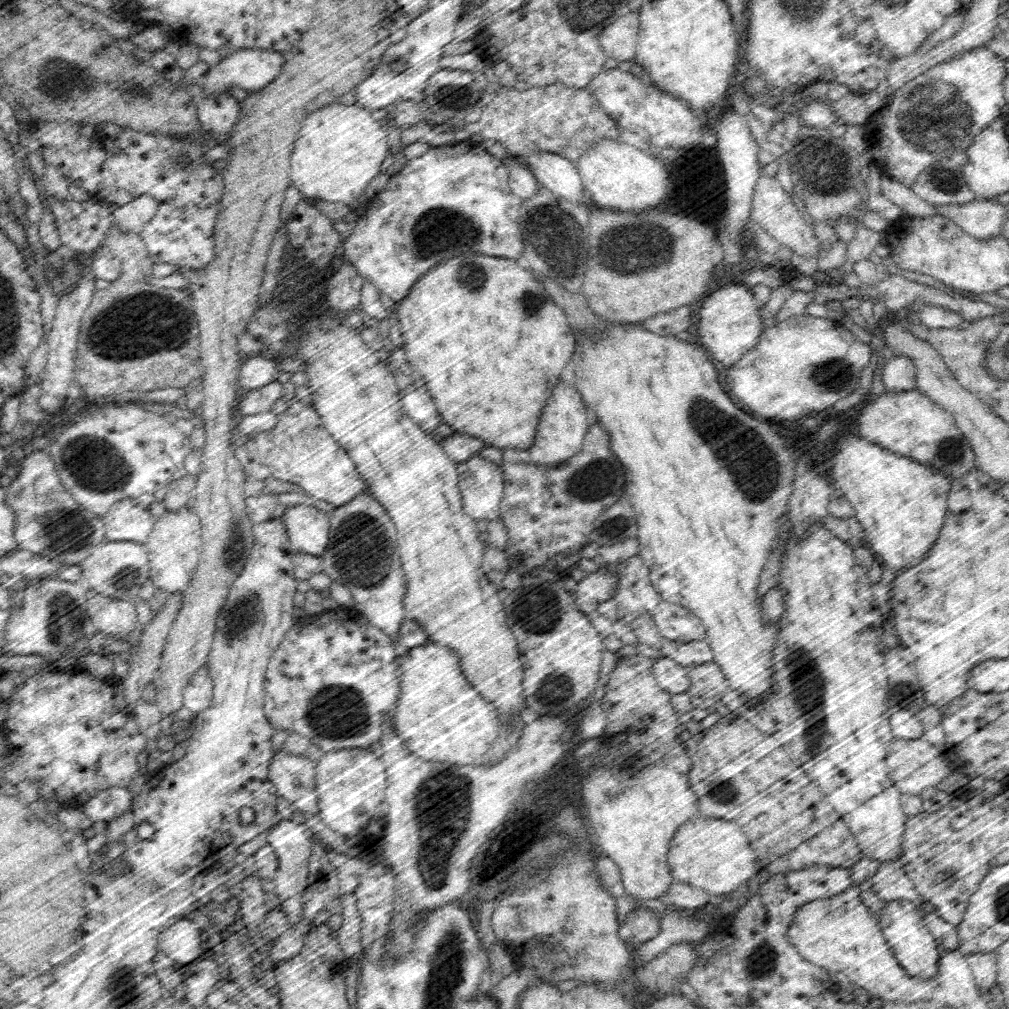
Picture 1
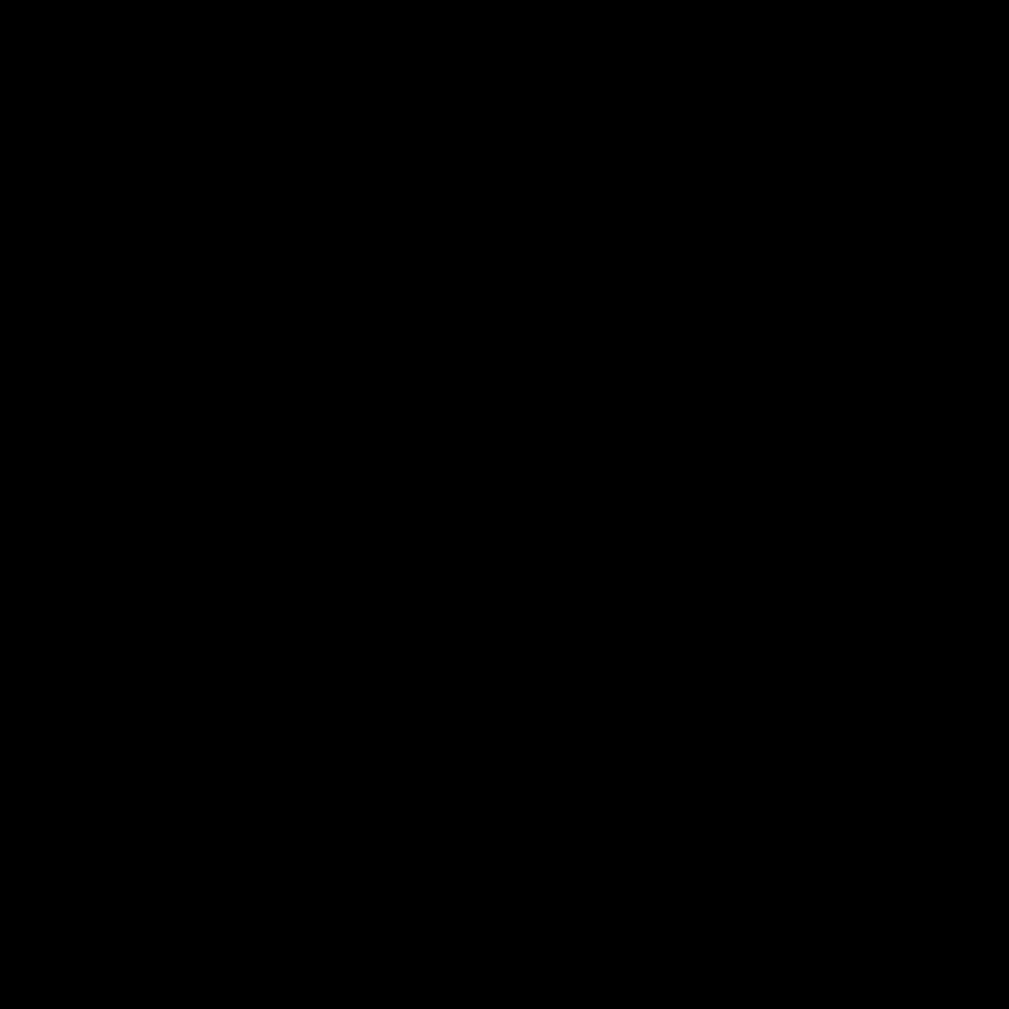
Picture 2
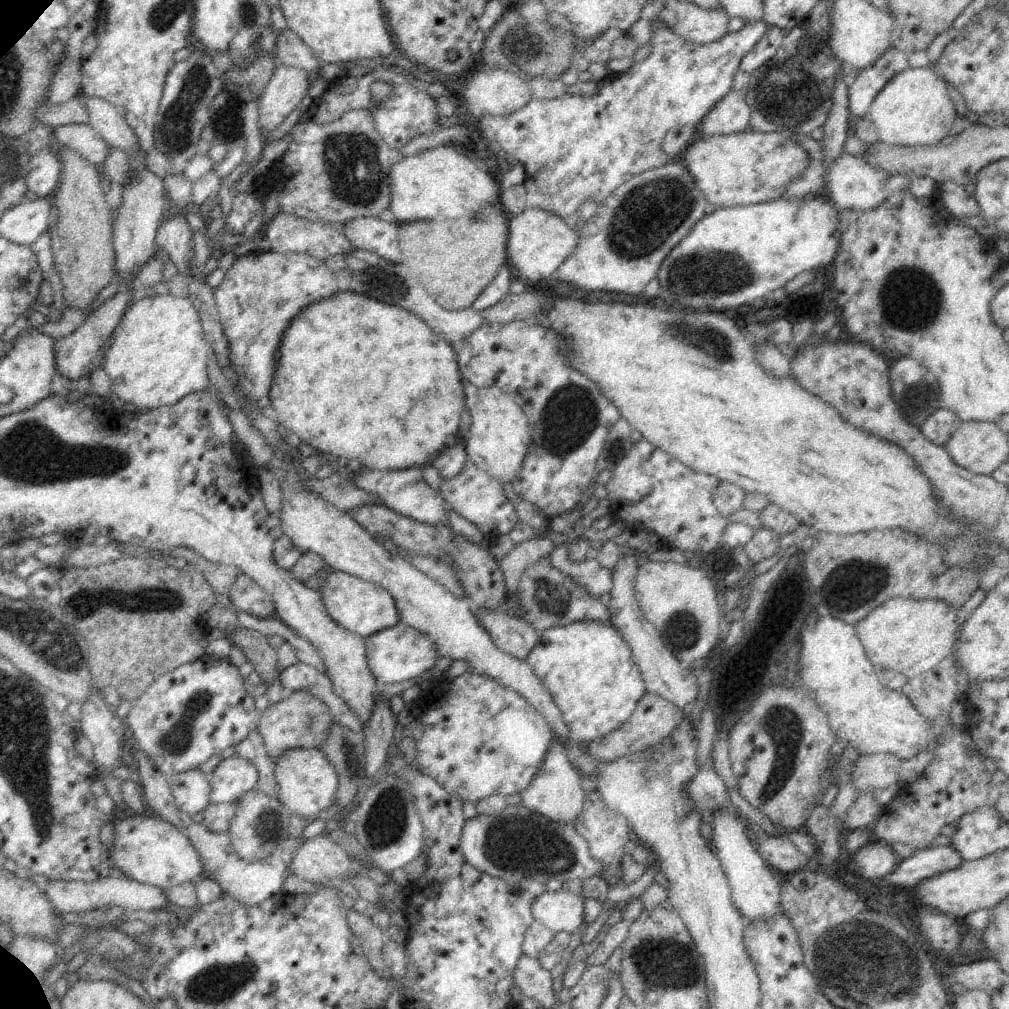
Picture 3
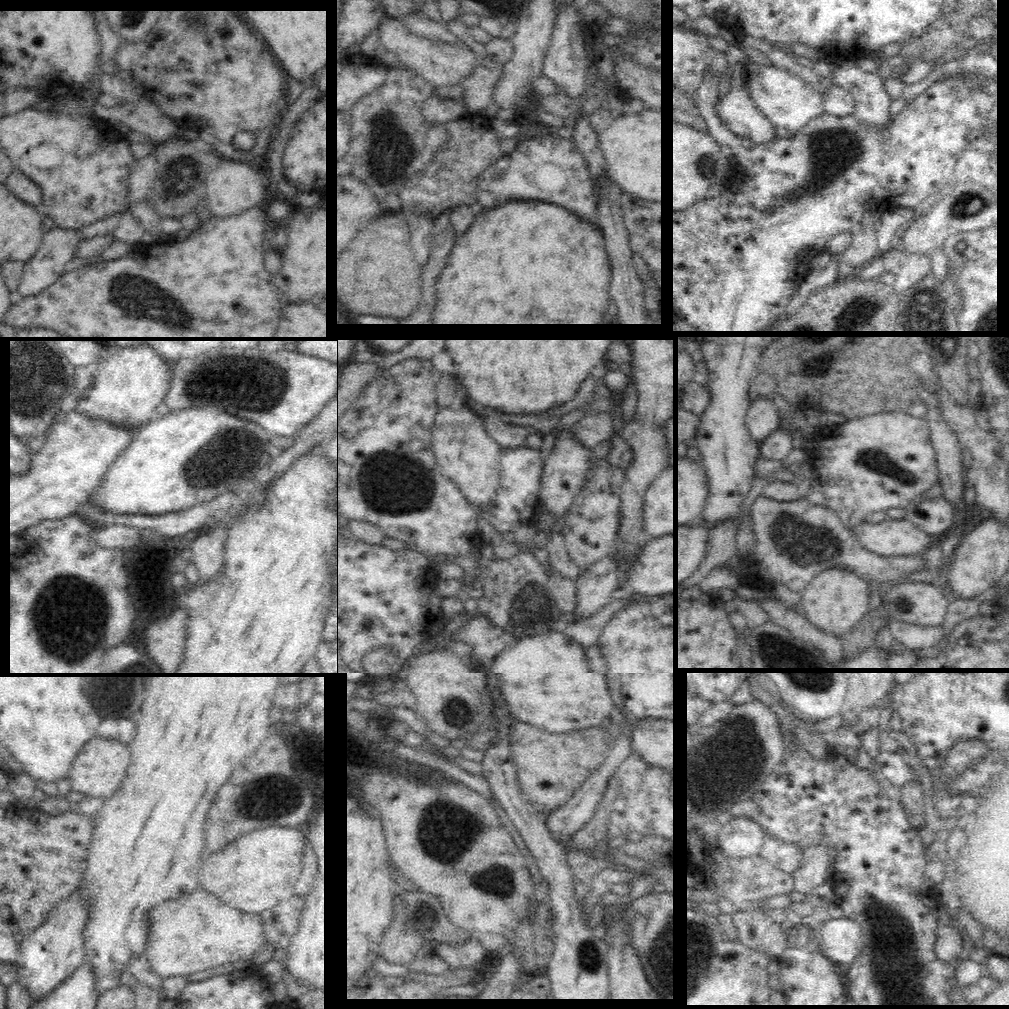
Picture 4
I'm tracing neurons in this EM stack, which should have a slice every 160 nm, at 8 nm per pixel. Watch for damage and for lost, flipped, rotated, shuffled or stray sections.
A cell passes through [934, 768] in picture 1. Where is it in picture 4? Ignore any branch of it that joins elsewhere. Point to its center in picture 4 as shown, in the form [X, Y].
[98, 769]

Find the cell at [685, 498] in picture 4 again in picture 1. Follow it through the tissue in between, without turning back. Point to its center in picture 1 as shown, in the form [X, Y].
[299, 450]

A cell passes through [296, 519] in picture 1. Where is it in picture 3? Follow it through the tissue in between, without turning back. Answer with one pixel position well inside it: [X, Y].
[398, 653]

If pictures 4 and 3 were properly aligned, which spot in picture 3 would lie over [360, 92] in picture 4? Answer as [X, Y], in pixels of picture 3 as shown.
[349, 114]

